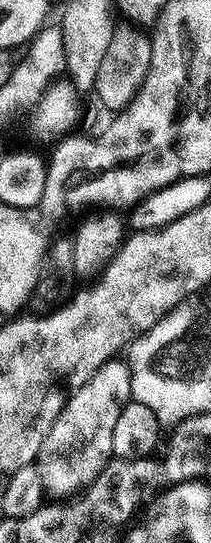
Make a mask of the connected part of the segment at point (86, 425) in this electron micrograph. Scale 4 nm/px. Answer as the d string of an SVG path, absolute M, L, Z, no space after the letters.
M125 359L103 363L83 387L73 390L65 403L65 410L53 421L53 429L35 462L45 493L53 496L50 498L72 498L95 480L107 462L114 460L111 438L115 423L119 411L129 404L132 395L131 371Z

